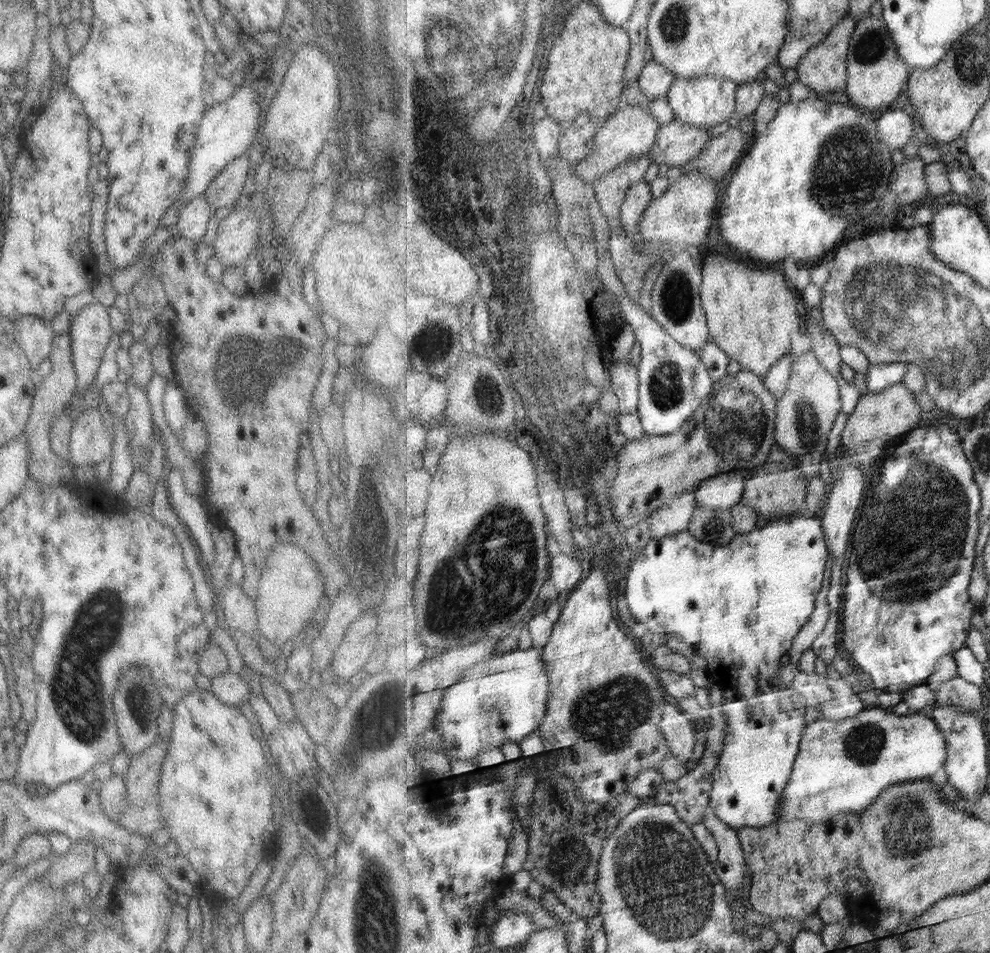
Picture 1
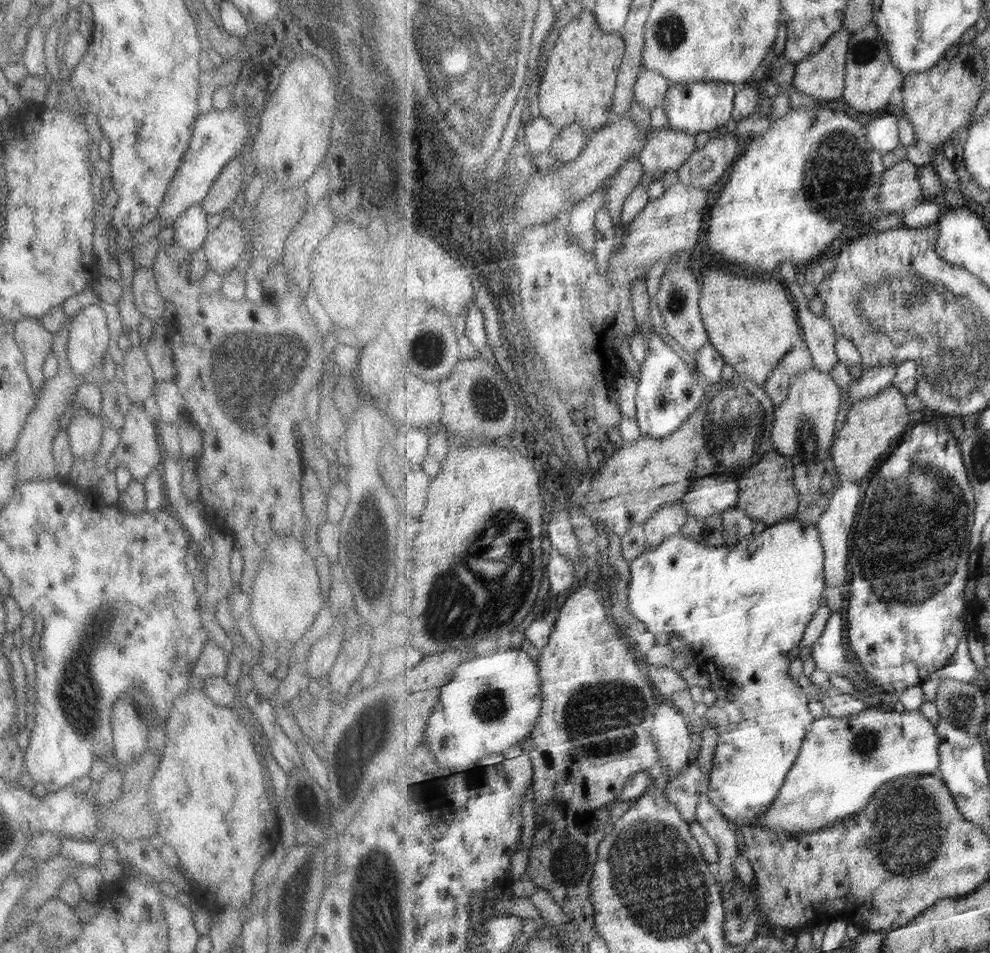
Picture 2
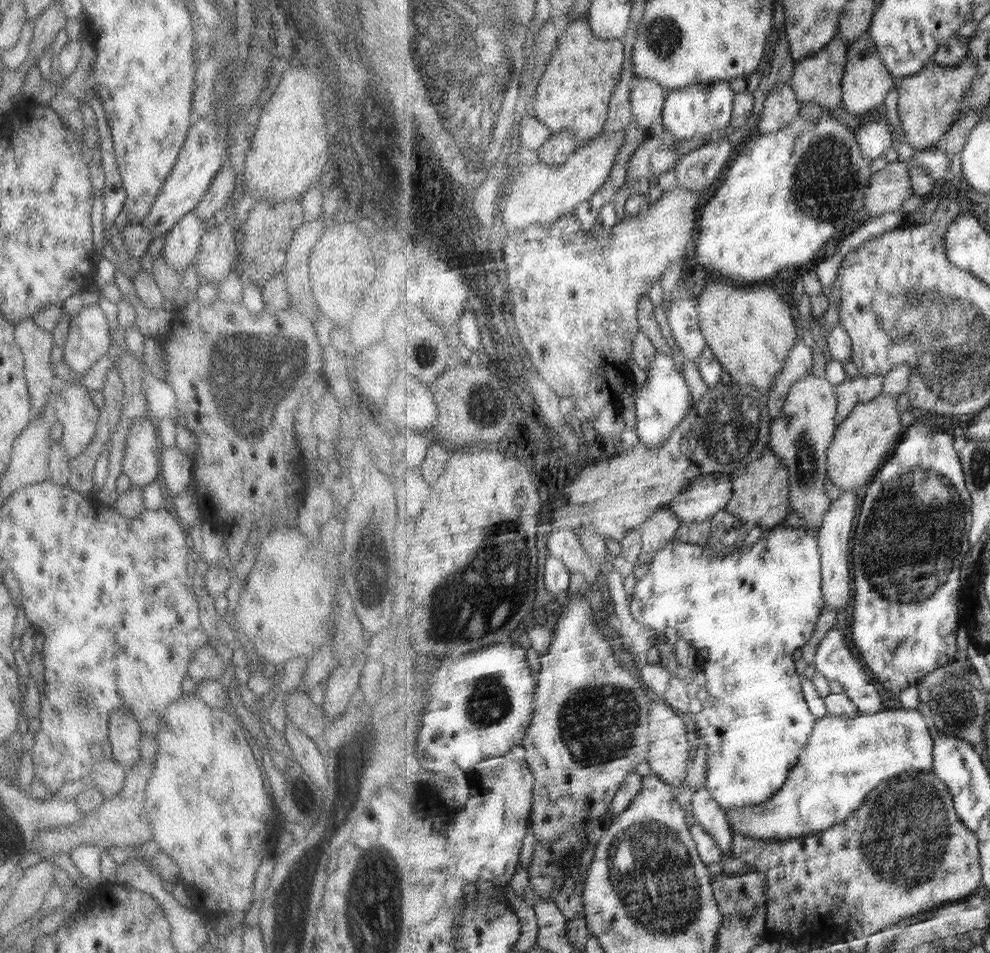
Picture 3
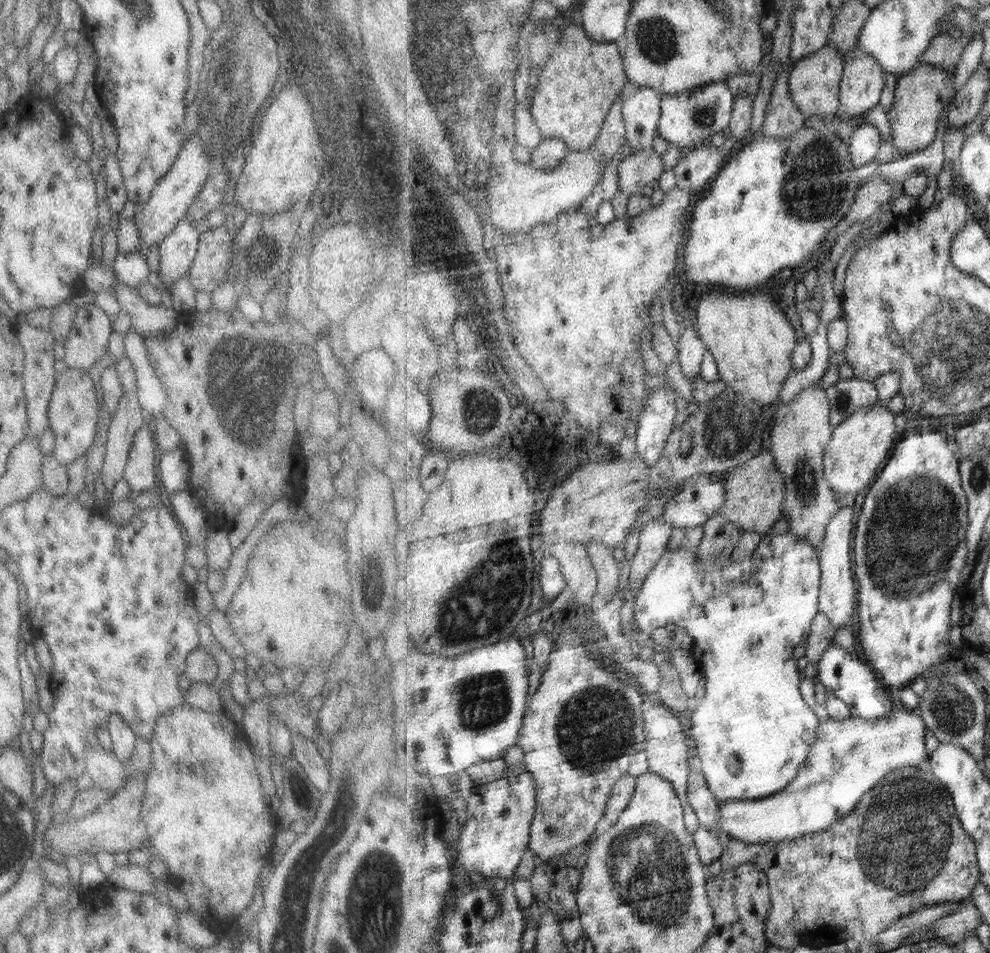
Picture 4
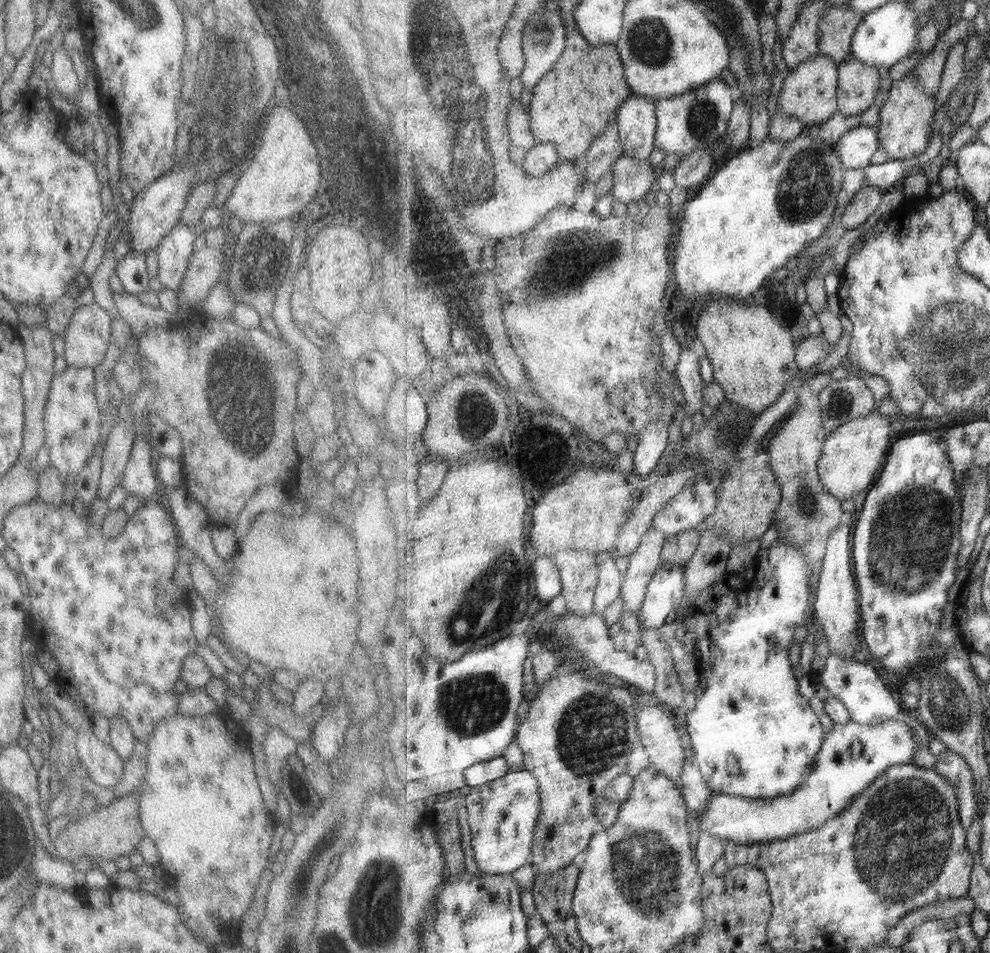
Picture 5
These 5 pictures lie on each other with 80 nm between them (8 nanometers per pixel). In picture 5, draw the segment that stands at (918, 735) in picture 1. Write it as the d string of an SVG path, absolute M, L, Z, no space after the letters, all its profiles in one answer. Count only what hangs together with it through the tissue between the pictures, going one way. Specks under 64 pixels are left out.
M850 719L847 723L835 724L826 733L814 770L806 774L806 782L795 793L769 801L714 794L707 812L696 818L697 833L715 835L723 842L751 845L811 832L849 808L855 796L865 792L887 769L913 763L918 746L916 734L906 722L887 720L877 725L863 725Z

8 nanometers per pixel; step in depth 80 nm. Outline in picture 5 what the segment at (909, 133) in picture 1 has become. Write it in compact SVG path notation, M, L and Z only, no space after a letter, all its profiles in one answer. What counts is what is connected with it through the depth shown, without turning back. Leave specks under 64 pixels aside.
M859 126L845 133L837 144L842 168L851 170L871 165L879 144L878 131L869 126Z

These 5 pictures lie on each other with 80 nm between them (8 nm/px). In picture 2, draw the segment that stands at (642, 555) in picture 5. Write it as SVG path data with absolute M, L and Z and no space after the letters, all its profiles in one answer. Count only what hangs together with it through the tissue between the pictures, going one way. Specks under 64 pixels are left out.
M677 499L664 510L654 513L644 525L645 549L659 546L664 539L681 533L689 514L682 499Z

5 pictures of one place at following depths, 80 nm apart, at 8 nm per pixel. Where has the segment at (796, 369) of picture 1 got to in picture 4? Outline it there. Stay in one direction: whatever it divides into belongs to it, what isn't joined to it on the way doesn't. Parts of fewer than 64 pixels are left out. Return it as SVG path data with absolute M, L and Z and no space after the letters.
M810 384L806 389L803 389L801 393L799 393L789 405L786 407L787 414L780 418L777 421L772 421L771 424L771 430L770 430L770 451L774 455L775 463L778 464L779 471L783 472L783 475L785 475L786 479L786 500L783 505L783 517L786 518L788 521L788 525L790 526L790 529L788 532L792 532L793 534L798 534L799 538L806 538L807 541L809 541L813 546L814 549L818 551L819 557L822 553L821 546L823 544L823 541L826 537L827 527L831 522L831 519L840 511L841 502L835 498L835 491L831 488L831 485L829 484L829 481L825 479L825 466L824 462L826 461L826 448L829 446L831 439L834 437L834 428L831 424L831 407L830 407L830 399L827 397L827 389L823 390L819 386L819 384Z

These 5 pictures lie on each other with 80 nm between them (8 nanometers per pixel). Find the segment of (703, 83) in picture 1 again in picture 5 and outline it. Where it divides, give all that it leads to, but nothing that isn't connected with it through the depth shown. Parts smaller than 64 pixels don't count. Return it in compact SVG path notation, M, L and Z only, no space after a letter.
M715 79L681 96L656 99L656 148L660 148L664 154L676 154L684 158L696 150L721 145L737 99L736 89L723 79Z

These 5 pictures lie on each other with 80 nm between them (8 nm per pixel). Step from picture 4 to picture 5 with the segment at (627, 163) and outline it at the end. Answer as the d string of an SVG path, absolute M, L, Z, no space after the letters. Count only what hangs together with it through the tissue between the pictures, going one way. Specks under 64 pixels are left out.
M624 154L612 166L612 195L616 202L629 205L644 200L655 183L655 167L649 159L637 160Z

